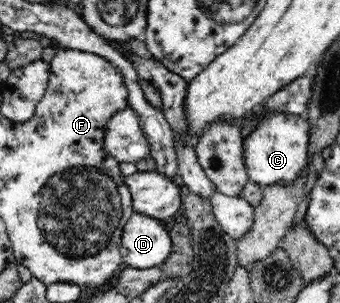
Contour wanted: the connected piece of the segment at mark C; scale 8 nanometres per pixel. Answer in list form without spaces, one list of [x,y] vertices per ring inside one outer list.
[[[268,111],[257,120],[255,129],[243,139],[244,165],[250,181],[260,187],[292,185],[309,168],[310,123],[305,116]]]

